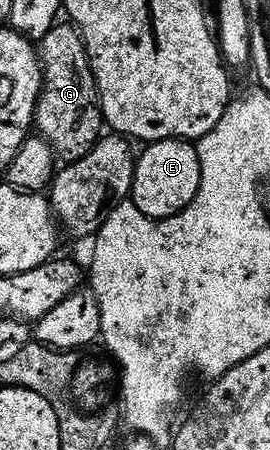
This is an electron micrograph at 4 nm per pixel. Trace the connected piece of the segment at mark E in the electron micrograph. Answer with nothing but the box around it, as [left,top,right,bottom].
[132,140,202,220]

